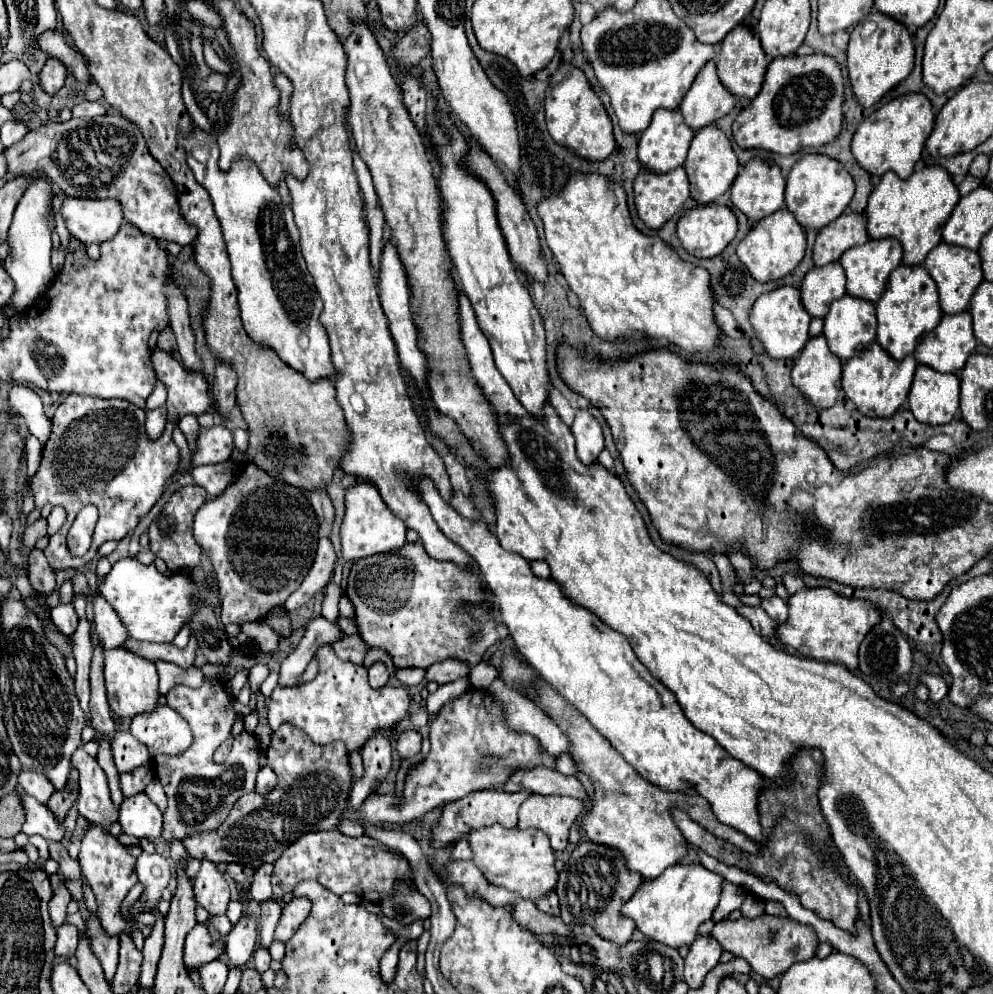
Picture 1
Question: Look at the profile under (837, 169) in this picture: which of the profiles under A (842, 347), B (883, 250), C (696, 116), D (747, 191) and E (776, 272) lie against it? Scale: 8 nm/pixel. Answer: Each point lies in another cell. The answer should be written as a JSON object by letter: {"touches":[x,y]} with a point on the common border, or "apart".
{"A":"apart","B":"apart","C":"apart","D":{"touches":[784,191]},"E":{"touches":[794,217]}}

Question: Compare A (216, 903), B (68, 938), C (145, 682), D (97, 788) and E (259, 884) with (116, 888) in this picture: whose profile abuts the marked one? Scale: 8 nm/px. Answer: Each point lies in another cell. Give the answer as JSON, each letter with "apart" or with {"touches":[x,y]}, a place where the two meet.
{"A":"apart","B":"apart","C":"apart","D":{"touches":[100,827]},"E":"apart"}

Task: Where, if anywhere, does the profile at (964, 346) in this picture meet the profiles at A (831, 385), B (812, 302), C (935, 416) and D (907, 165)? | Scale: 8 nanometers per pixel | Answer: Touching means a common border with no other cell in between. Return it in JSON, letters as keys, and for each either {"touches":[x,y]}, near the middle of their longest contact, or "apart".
{"A":"apart","B":"apart","C":{"touches":[937,371]},"D":"apart"}

